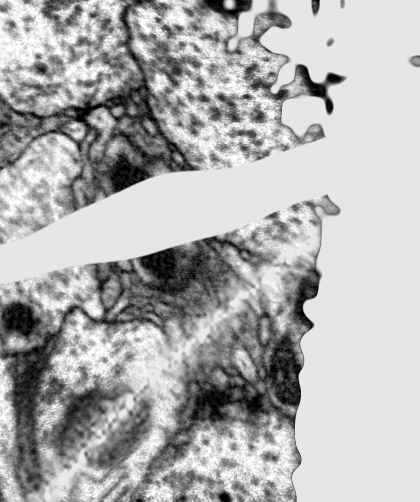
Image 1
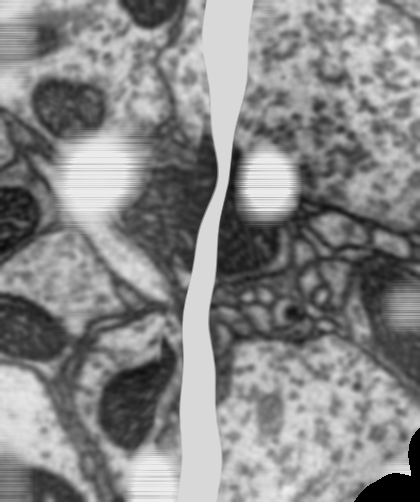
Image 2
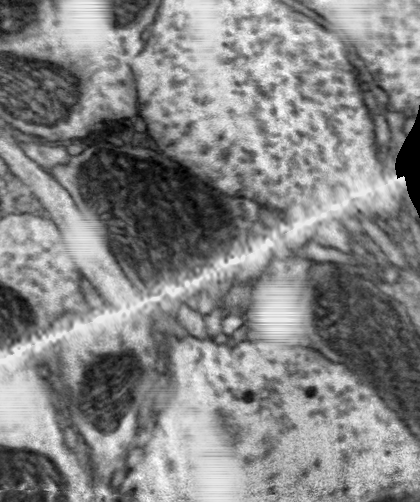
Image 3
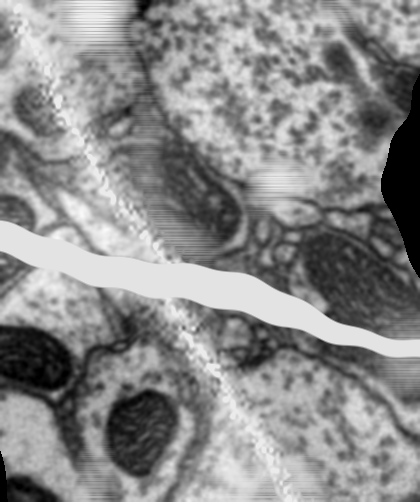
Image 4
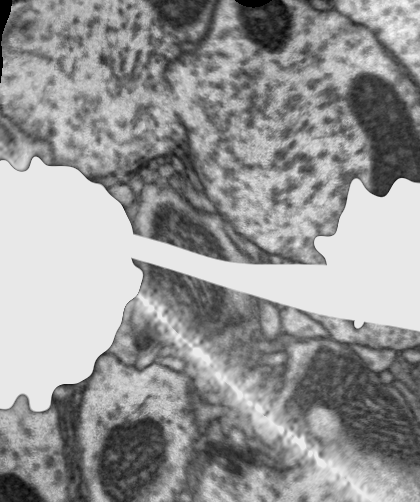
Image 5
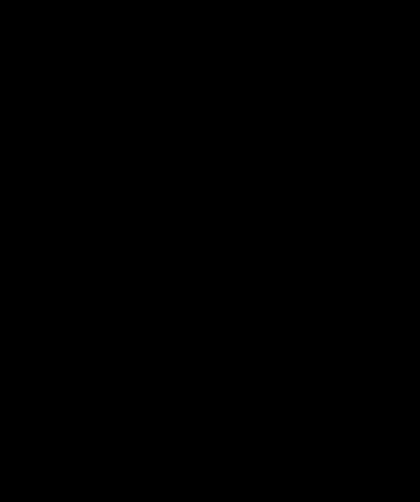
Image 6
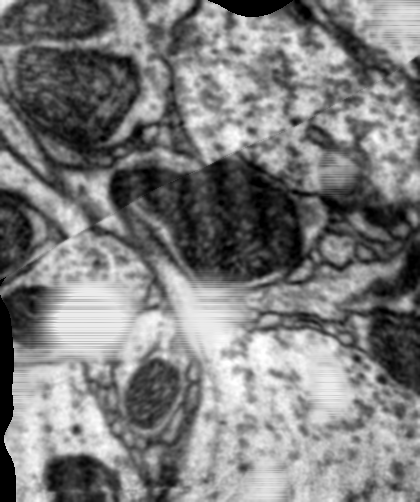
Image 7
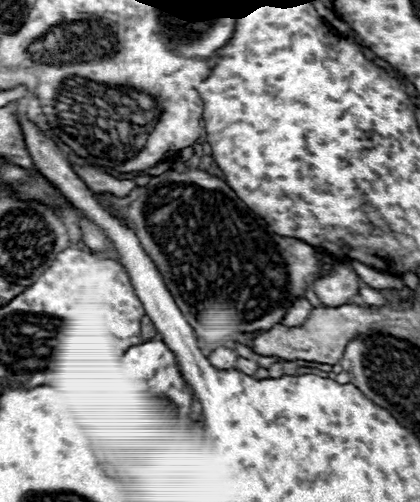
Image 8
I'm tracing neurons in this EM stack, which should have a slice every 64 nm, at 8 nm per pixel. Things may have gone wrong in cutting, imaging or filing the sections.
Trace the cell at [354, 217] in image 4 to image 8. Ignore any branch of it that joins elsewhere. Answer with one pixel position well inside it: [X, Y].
[369, 296]

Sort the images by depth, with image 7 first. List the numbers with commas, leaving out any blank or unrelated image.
7, 8, 3, 2, 4, 5, 1

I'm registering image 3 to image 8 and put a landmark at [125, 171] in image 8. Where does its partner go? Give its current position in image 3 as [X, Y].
[58, 137]

